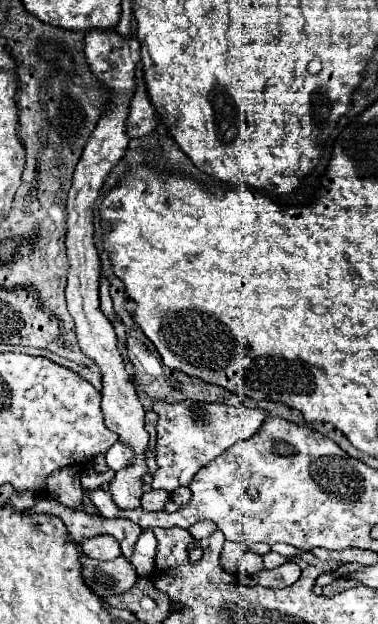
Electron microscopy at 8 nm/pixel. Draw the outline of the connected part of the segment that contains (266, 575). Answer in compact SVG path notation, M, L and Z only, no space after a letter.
M284 562L282 566L274 568L274 570L262 570L258 572L258 576L254 576L254 580L260 586L268 586L268 588L286 588L292 586L298 578L300 578L300 566L296 562Z

